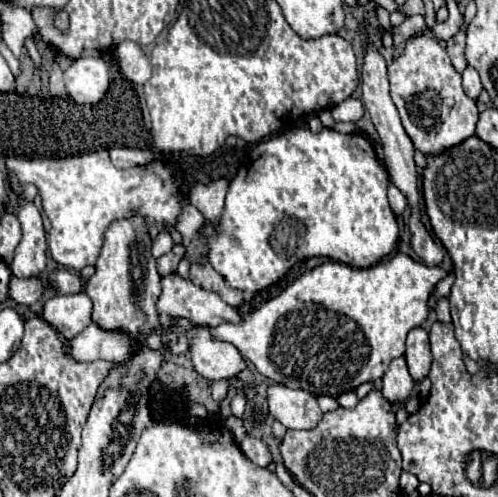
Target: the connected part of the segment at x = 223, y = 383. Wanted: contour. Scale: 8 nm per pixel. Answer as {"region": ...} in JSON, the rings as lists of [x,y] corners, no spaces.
{"region":[[[224,378],[224,380],[212,382],[212,398],[214,398],[216,402],[220,402],[220,400],[224,400],[224,398],[228,396],[228,390],[230,390],[230,386],[232,386],[232,380],[234,380],[234,378]]]}

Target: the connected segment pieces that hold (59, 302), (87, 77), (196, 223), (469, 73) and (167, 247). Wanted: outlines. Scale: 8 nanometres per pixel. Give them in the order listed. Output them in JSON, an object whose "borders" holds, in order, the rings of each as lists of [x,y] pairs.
{"borders":[[[[84,292],[54,296],[44,302],[42,316],[64,338],[72,338],[92,322],[92,302]]],[[[106,56],[94,58],[78,58],[66,72],[64,72],[64,84],[70,94],[70,98],[76,104],[96,104],[104,98],[110,80],[112,80],[112,68],[118,66],[118,58]]],[[[186,202],[186,208],[180,214],[178,226],[176,226],[176,230],[182,234],[182,243],[185,247],[188,247],[190,240],[196,236],[198,228],[202,226],[202,222],[204,222],[204,216],[190,202]]],[[[466,66],[466,70],[462,72],[462,86],[464,86],[464,92],[470,96],[470,98],[478,98],[480,92],[482,92],[482,82],[480,82],[480,76],[478,72],[472,68],[472,66]]],[[[166,232],[166,234],[158,234],[158,238],[154,240],[154,246],[152,246],[152,256],[154,258],[160,258],[160,256],[164,256],[164,254],[168,254],[170,250],[172,250],[172,238],[170,238],[170,234]]]]}

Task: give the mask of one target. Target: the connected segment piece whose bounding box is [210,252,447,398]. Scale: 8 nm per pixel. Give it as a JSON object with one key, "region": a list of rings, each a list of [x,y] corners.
{"region":[[[396,252],[392,258],[370,268],[352,268],[340,262],[324,262],[304,272],[280,296],[254,310],[242,324],[222,324],[210,328],[214,338],[234,344],[260,374],[272,382],[286,382],[314,396],[338,396],[356,390],[364,382],[376,382],[384,376],[390,360],[404,354],[406,334],[428,318],[428,298],[438,280],[447,273],[438,266],[414,262],[408,254]]]}

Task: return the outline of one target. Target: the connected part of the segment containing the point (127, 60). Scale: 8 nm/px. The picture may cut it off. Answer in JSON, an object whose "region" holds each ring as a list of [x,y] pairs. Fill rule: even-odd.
{"region":[[[124,40],[116,46],[116,52],[118,52],[118,58],[120,58],[120,72],[130,82],[144,84],[150,78],[150,74],[152,74],[150,60],[136,42]]]}

